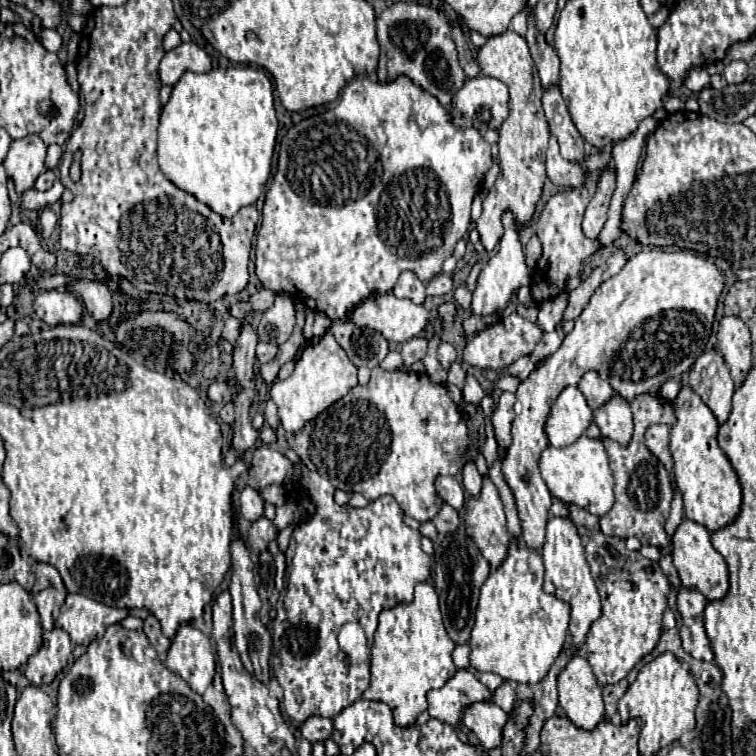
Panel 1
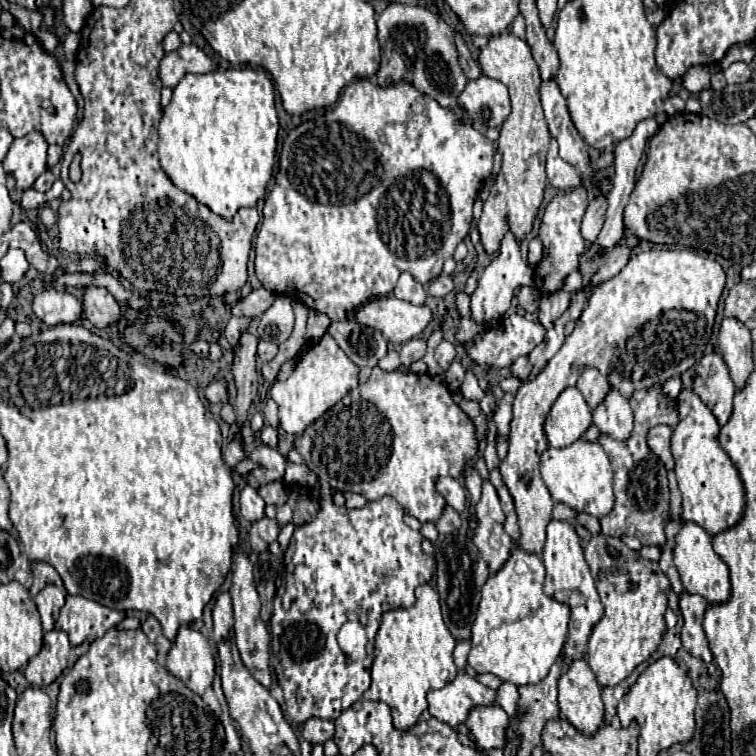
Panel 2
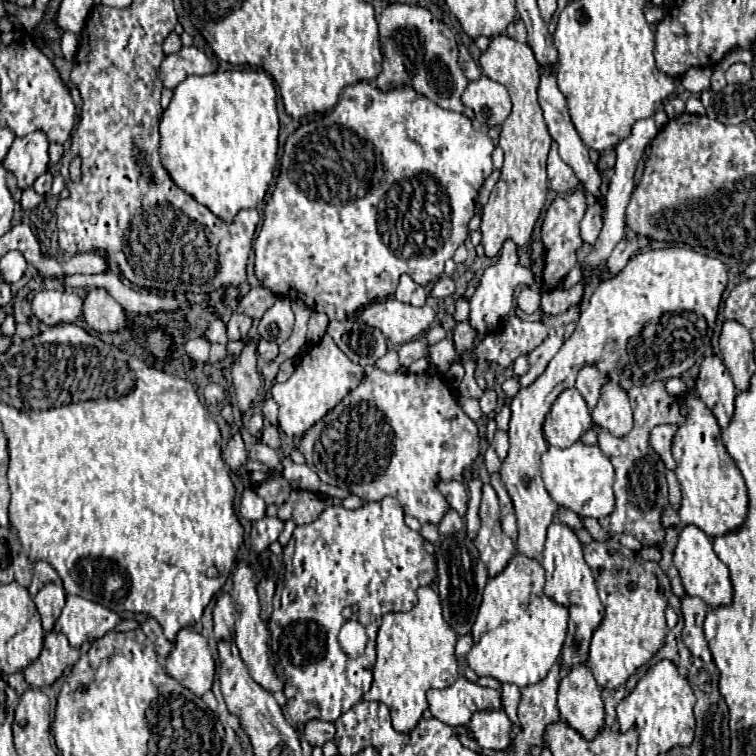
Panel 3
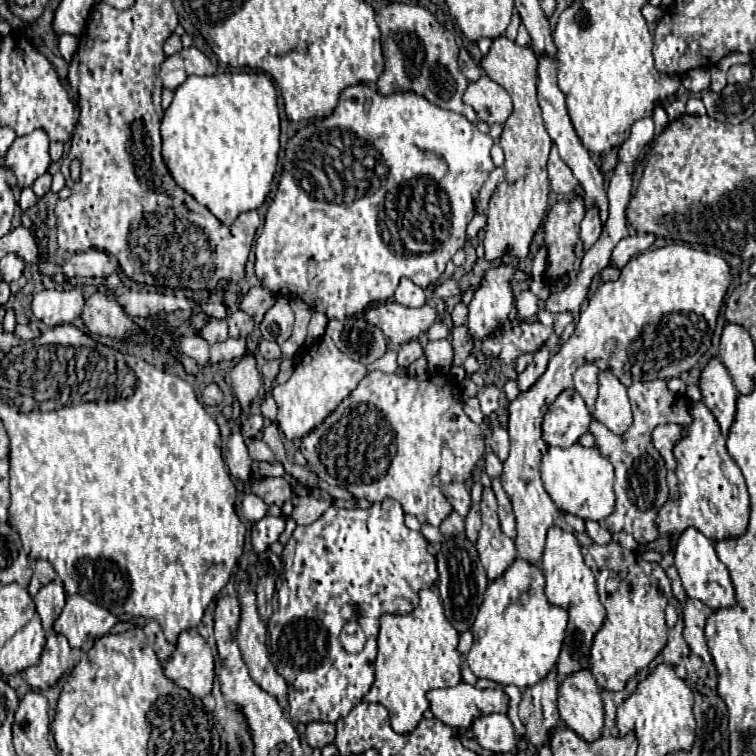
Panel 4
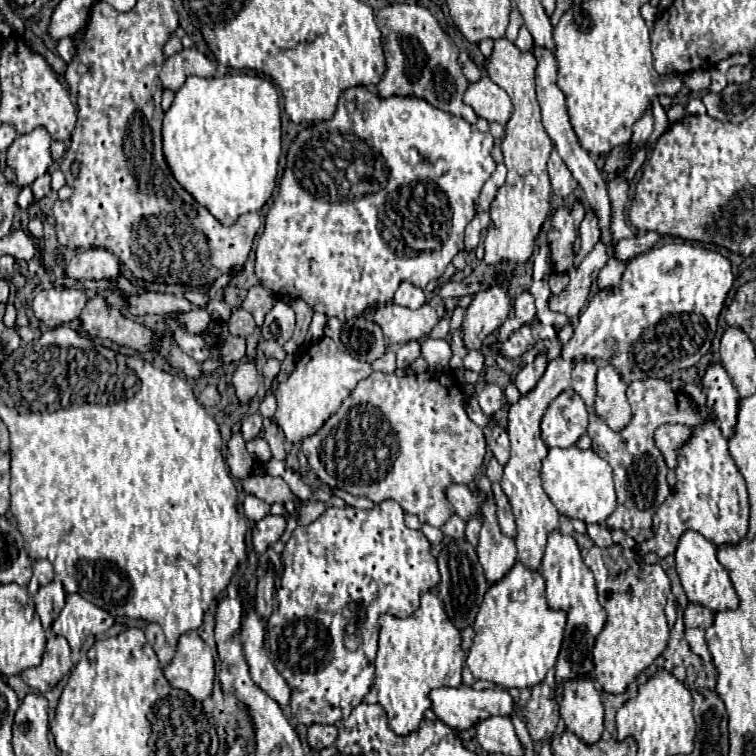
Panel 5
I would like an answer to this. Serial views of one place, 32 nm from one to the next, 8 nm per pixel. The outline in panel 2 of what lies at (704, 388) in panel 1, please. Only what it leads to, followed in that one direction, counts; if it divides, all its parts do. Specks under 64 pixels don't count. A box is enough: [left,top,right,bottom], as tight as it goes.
[694,354,736,426]

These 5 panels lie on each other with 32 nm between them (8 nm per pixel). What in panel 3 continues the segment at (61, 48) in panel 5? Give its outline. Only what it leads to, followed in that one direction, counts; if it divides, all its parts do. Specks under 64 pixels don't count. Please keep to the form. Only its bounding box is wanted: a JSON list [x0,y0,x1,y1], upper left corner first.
[60,32,78,62]

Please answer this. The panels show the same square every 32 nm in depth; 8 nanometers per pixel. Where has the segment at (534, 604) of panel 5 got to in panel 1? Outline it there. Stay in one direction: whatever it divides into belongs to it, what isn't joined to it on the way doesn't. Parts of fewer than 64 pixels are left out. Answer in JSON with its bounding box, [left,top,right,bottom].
[470,538,570,684]

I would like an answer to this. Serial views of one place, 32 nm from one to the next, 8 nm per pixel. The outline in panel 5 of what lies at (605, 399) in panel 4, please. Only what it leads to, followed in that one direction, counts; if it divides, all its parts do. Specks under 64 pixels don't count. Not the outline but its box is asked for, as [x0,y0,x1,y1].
[594,364,632,430]

